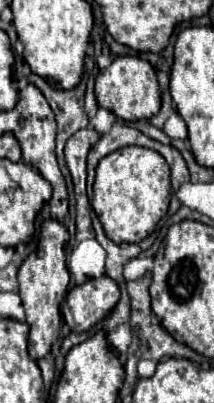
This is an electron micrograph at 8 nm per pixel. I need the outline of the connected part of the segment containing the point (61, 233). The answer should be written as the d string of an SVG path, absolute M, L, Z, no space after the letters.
M47 219L39 231L39 245L37 251L31 253L21 269L19 269L19 295L25 307L25 323L29 325L29 357L33 361L47 357L52 345L60 337L61 329L61 301L67 295L69 287L69 271L65 261L65 245L69 241L69 233L63 223L55 219Z

